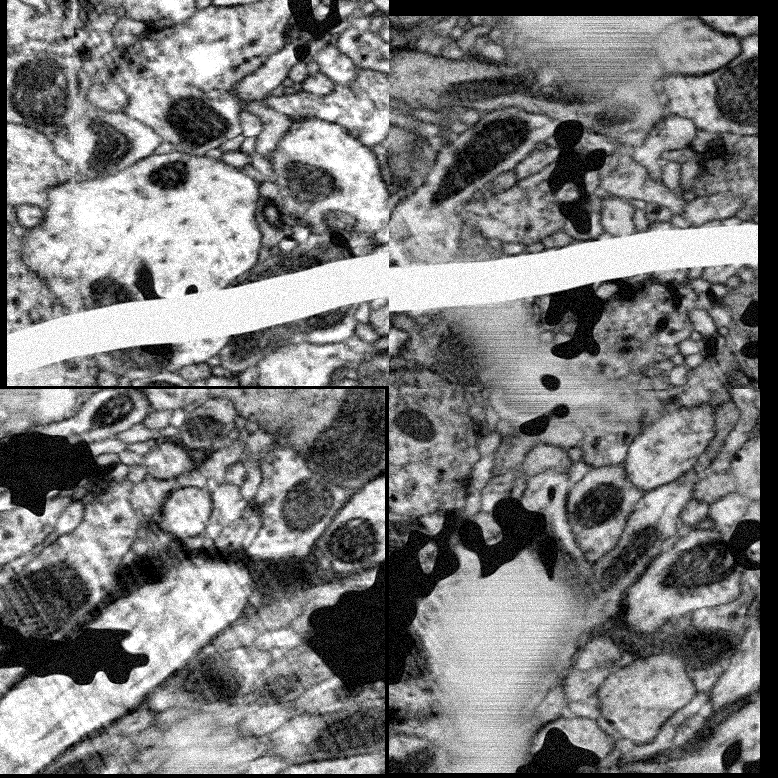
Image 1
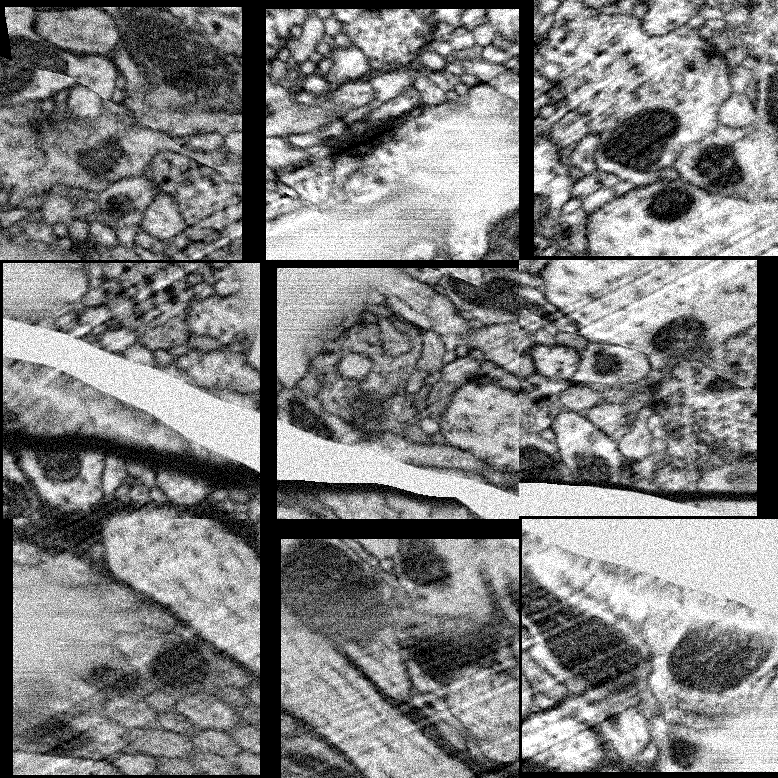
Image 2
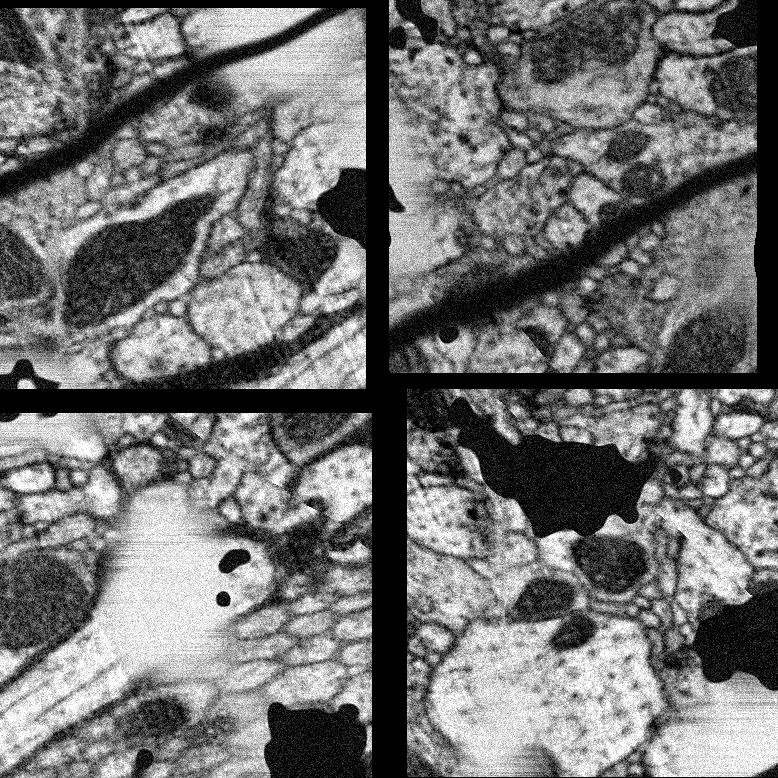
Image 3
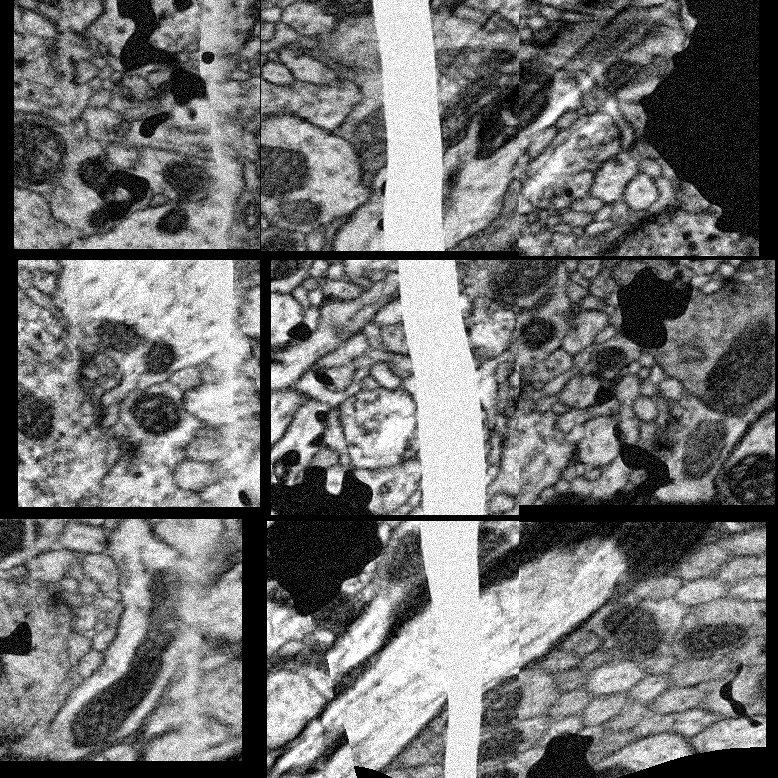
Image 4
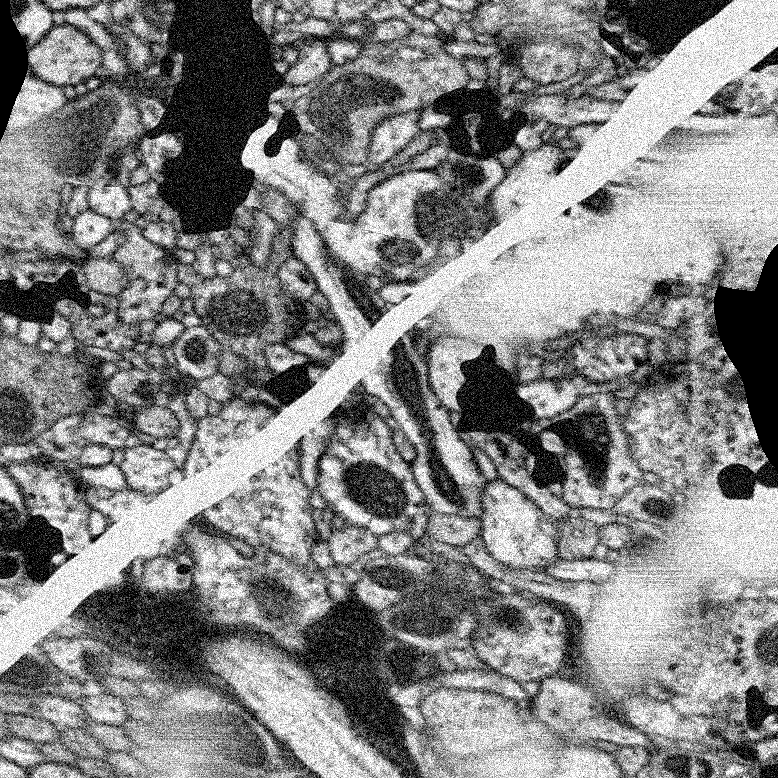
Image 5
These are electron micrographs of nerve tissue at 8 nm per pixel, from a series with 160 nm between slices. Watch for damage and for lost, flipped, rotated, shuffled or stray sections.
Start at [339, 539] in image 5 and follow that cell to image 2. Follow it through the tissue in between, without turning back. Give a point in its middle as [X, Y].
[353, 504]

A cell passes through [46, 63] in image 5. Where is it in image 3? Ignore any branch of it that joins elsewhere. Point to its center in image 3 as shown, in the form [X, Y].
[699, 35]

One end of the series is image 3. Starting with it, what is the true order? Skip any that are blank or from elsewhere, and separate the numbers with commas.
3, 2, 1, 4, 5

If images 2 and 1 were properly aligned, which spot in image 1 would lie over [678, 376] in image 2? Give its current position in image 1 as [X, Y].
[454, 415]

